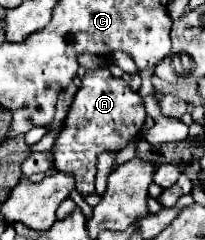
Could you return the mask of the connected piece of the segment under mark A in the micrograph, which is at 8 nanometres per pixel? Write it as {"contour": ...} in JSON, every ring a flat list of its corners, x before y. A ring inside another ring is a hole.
{"contour":[[105,66,87,70,81,78,81,86,77,88,69,114,65,118,65,130,59,132,53,144,55,166,63,166,63,170,75,178,75,188,79,194,93,194,99,152,121,151,137,138,143,124,143,100,137,92,131,90,131,86,123,78,115,78]]}

